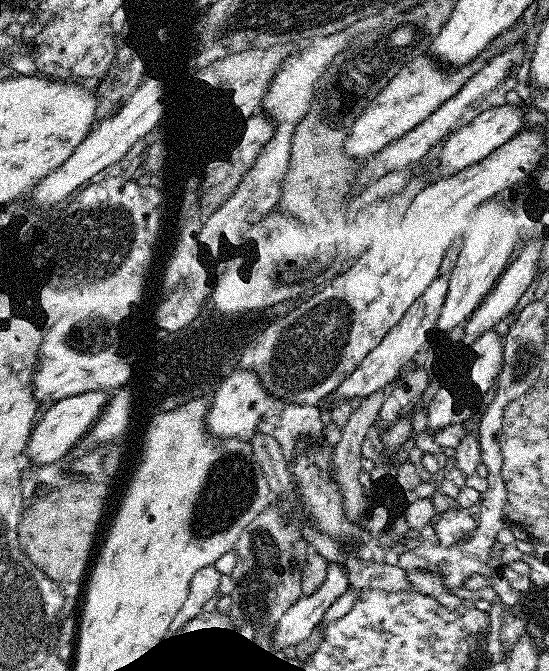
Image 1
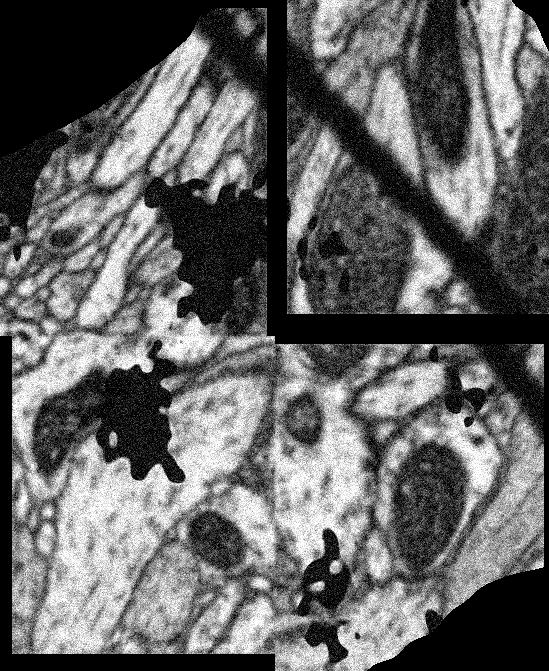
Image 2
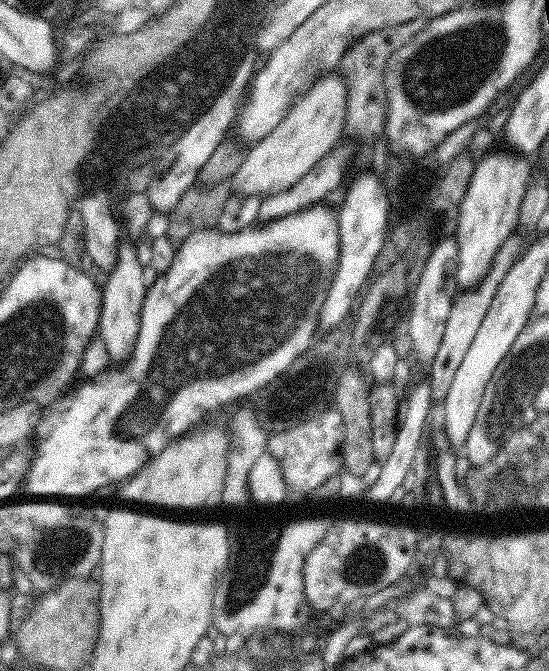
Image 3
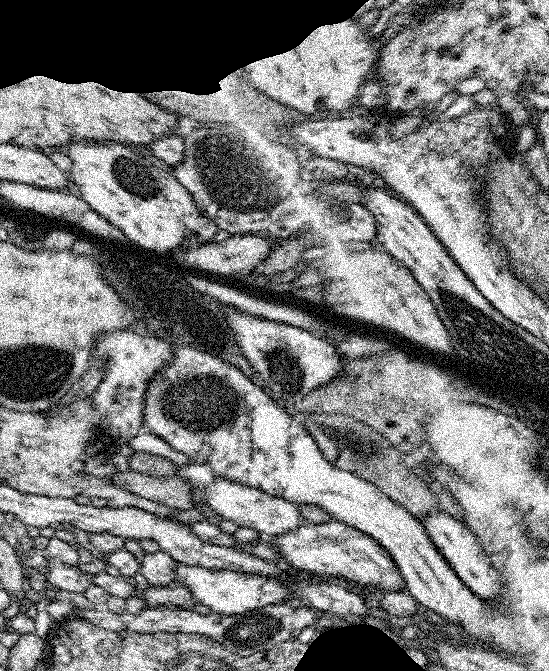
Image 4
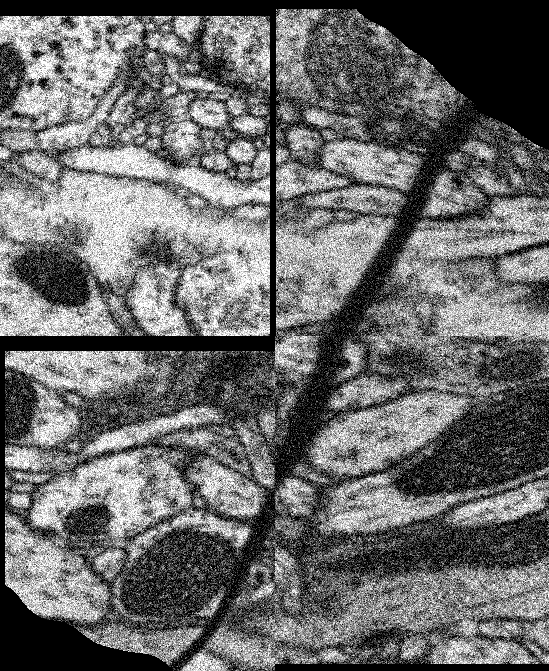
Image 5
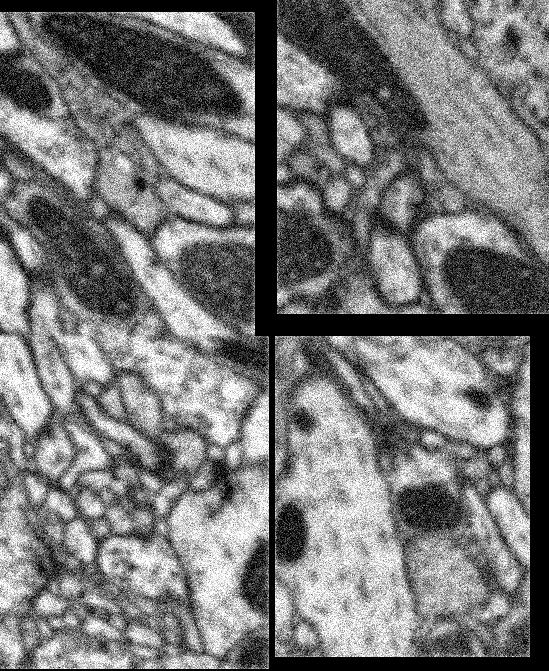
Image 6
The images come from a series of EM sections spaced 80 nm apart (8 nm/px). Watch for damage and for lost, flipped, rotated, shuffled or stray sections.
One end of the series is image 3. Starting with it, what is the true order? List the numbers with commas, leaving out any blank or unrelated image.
3, 2, 6, 5, 4, 1

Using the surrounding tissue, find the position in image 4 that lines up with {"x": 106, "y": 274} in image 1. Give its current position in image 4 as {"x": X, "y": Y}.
{"x": 209, "y": 194}

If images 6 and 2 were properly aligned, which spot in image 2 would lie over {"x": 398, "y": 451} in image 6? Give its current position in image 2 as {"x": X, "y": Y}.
{"x": 237, "y": 488}

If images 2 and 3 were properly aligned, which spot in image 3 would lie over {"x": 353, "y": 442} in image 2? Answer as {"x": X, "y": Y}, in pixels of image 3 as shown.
{"x": 93, "y": 403}

